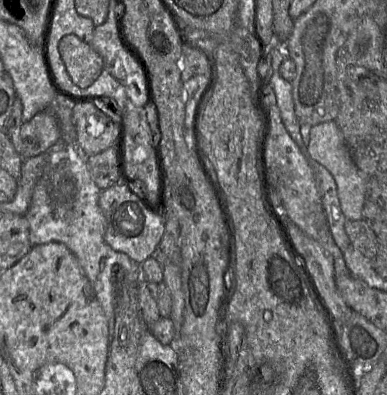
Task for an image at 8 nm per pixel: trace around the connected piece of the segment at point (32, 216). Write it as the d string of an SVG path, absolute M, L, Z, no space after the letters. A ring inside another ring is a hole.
M59 145L52 148L24 216L29 224L29 240L33 247L60 242L75 255L108 318L111 342L118 290L121 290L124 281L140 283L141 266L125 253L113 250L105 242L106 220L98 204L101 190L91 178L86 157L89 156L83 155L77 145ZM117 269L123 272L118 272Z

